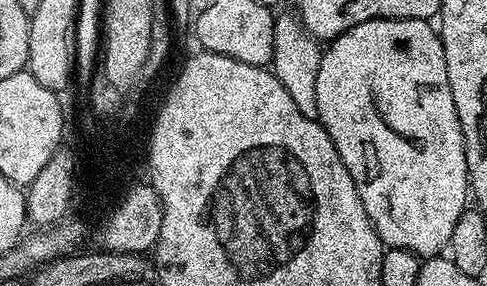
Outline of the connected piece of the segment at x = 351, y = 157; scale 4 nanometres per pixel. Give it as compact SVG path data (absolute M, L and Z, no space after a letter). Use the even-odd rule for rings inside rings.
M382 17L380 21L361 23L335 38L323 49L321 67L317 71L317 111L319 112L317 120L325 127L329 139L333 139L337 155L341 155L341 163L345 163L349 175L353 175L357 195L361 195L361 203L365 203L365 215L369 215L384 246L407 249L420 259L442 254L445 247L450 246L453 227L456 226L458 217L468 208L469 182L463 132L461 123L457 119L457 107L453 103L453 91L449 91L449 71L445 71L445 51L436 26L427 19Z

